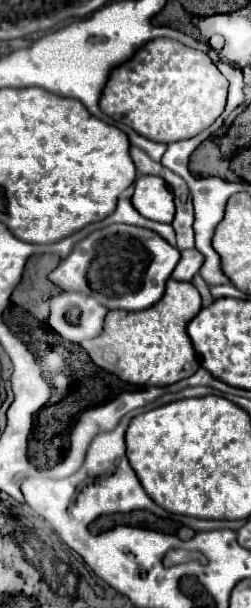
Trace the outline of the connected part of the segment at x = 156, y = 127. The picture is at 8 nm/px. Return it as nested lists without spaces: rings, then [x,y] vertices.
[[[156,38],[144,44],[130,62],[112,70],[102,92],[100,108],[148,140],[170,144],[182,138],[194,138],[212,126],[224,112],[226,94],[228,82],[206,52],[170,38]]]

